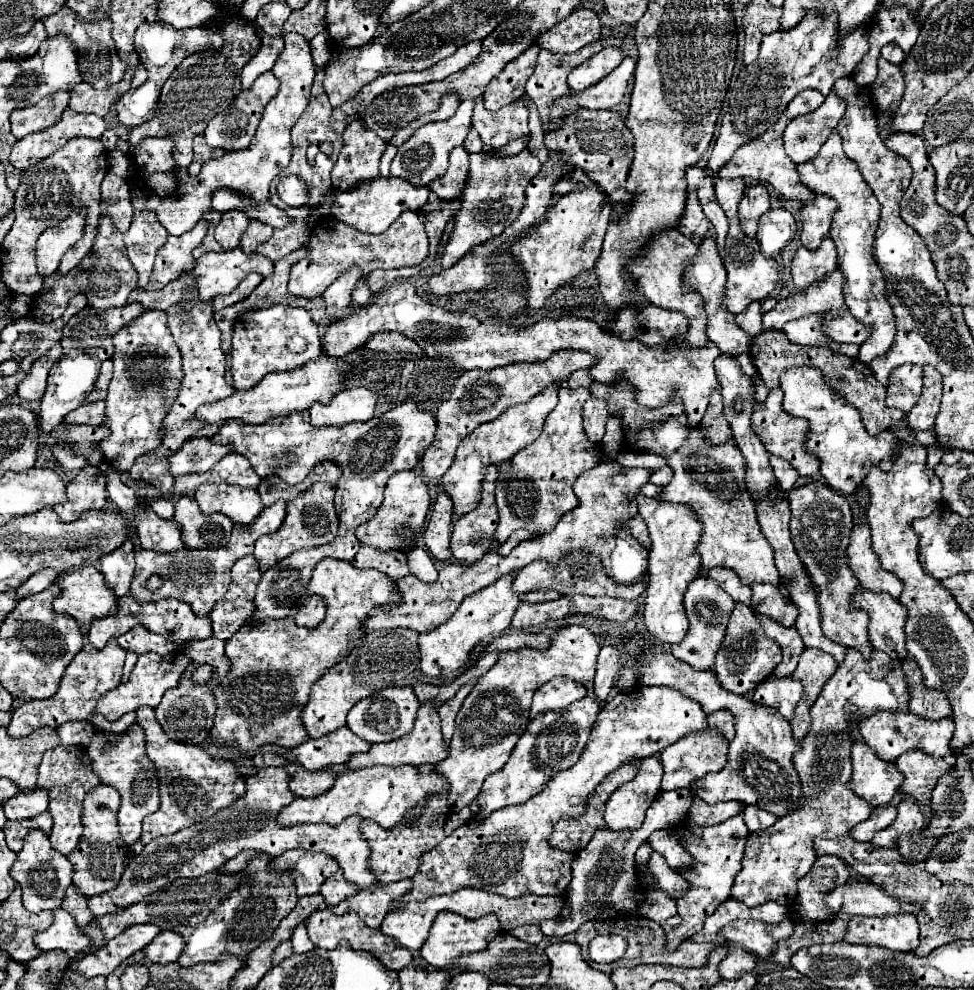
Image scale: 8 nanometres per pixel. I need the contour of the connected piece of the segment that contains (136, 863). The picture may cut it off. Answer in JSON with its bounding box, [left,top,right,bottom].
[89,767,377,917]

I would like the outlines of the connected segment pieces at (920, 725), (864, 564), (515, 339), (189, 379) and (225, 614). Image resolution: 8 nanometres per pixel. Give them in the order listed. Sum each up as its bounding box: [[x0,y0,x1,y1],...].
[[859,711,955,761],[847,523,903,599],[323,283,719,427],[137,273,235,457],[209,555,261,641]]

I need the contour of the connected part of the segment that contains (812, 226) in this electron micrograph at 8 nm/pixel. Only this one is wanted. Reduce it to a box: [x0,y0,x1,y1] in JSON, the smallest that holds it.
[801,195,833,251]

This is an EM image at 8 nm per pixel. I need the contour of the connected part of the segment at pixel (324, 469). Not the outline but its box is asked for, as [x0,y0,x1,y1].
[297,463,341,495]

